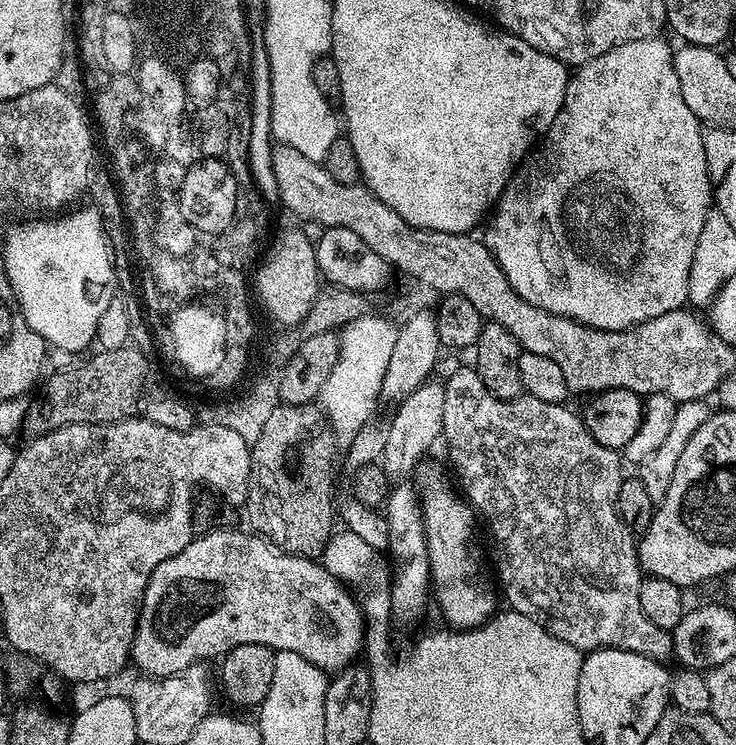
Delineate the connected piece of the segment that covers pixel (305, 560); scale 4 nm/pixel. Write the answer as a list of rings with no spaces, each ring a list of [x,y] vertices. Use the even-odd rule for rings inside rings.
[[[217,530],[207,532],[205,536],[196,536],[186,547],[174,558],[162,562],[154,574],[150,574],[150,582],[144,591],[144,598],[136,613],[136,633],[132,639],[130,660],[133,665],[141,668],[143,675],[148,678],[159,678],[161,676],[178,676],[187,673],[193,667],[195,660],[208,660],[211,656],[223,657],[225,652],[237,648],[243,644],[261,644],[276,652],[293,652],[302,654],[306,662],[318,666],[325,674],[335,674],[341,668],[348,667],[357,659],[356,656],[366,644],[366,625],[364,613],[361,612],[359,603],[351,591],[341,581],[336,580],[324,568],[323,563],[307,556],[291,556],[288,552],[282,552],[275,544],[269,542],[259,534],[247,536],[244,532],[224,532]]]

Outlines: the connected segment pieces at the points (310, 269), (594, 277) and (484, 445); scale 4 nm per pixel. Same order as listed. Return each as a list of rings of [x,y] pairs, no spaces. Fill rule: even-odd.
[[[296,229],[282,231],[267,250],[253,279],[254,292],[269,314],[282,326],[300,324],[309,313],[317,290],[322,286],[322,277],[317,266],[316,247],[312,238]]]
[[[659,35],[645,40],[626,42],[612,48],[606,54],[579,65],[569,75],[566,94],[554,122],[542,139],[524,157],[504,192],[494,205],[487,221],[488,233],[482,236],[489,252],[506,274],[510,286],[526,302],[547,312],[565,316],[598,330],[613,332],[633,328],[635,324],[658,318],[667,312],[684,308],[688,304],[690,262],[694,262],[694,250],[708,213],[714,208],[714,183],[708,176],[706,150],[703,149],[702,121],[686,106],[682,98],[682,86],[678,86],[678,74],[674,70],[673,45],[660,40]]]
[[[475,367],[460,368],[448,381],[443,381],[444,405],[442,406],[442,440],[449,444],[452,449],[448,456],[452,459],[452,468],[460,479],[459,491],[463,499],[488,523],[492,531],[492,540],[496,543],[496,572],[500,575],[499,587],[502,596],[508,599],[507,607],[513,612],[520,612],[526,618],[541,624],[554,638],[562,638],[562,642],[570,642],[582,654],[595,652],[598,648],[627,648],[629,650],[646,650],[647,655],[653,658],[669,655],[672,652],[671,631],[662,626],[654,626],[646,614],[642,614],[642,602],[638,602],[638,590],[642,579],[642,569],[638,555],[638,540],[633,529],[625,524],[620,518],[616,506],[616,499],[620,493],[620,464],[622,456],[615,448],[602,446],[593,436],[588,433],[583,419],[576,416],[564,404],[551,404],[542,402],[538,398],[521,394],[513,400],[499,400],[482,382]]]

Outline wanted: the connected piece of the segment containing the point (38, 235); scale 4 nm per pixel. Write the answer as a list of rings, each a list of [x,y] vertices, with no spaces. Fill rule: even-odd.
[[[88,206],[71,212],[65,213],[66,216],[40,218],[11,227],[14,229],[9,232],[4,244],[2,266],[7,270],[7,280],[30,330],[37,332],[45,345],[52,347],[53,344],[64,352],[80,352],[97,339],[99,319],[116,296],[118,285],[114,252],[100,211],[94,206]]]

